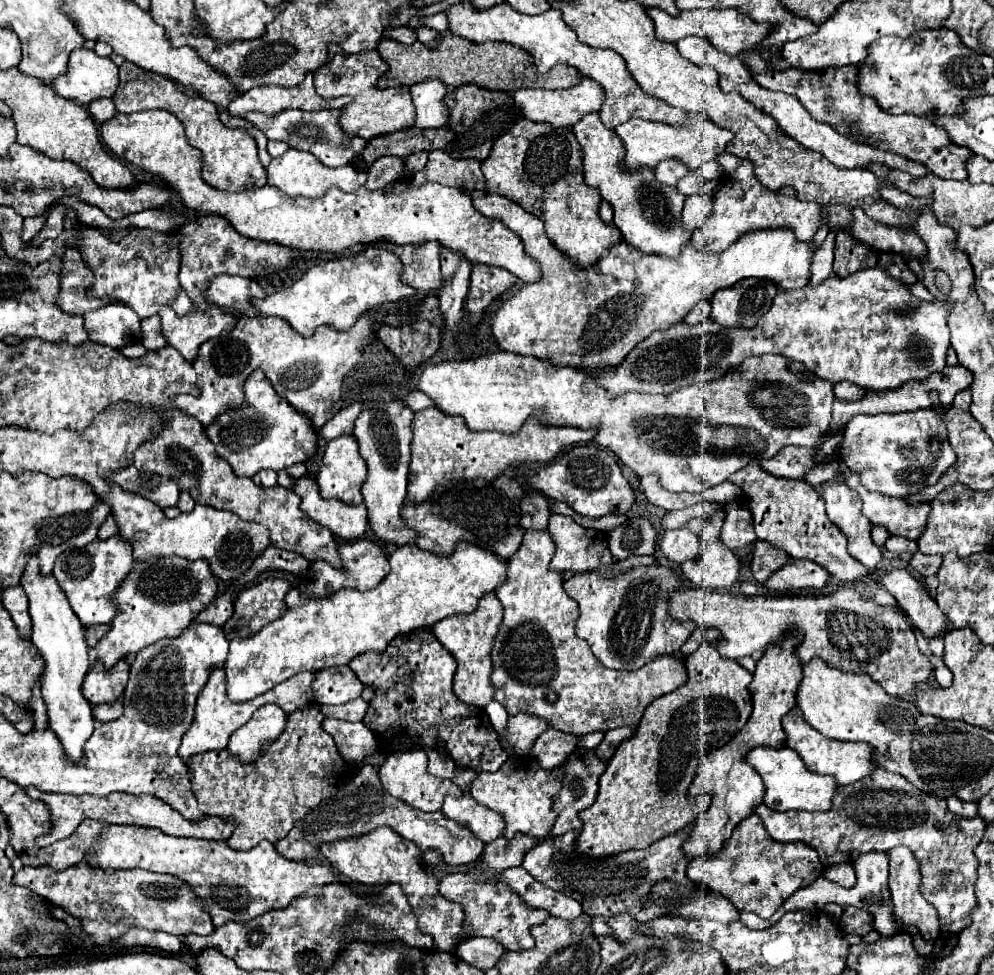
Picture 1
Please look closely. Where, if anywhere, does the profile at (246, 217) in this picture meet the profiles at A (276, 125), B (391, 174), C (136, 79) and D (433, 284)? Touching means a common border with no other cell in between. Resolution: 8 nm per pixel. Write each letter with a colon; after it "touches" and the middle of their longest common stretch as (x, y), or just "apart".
A: apart
B: touches (383, 187)
C: touches (193, 146)
D: touches (410, 244)

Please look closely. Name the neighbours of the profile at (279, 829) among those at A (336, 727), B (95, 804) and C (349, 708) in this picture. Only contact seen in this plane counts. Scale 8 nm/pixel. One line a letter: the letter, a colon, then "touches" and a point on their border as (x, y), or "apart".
A: touches (333, 740)
B: touches (224, 817)
C: touches (321, 711)

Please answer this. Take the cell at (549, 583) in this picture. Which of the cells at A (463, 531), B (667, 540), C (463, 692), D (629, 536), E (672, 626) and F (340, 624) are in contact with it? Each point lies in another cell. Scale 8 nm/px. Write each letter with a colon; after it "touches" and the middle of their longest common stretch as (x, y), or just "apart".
A: touches (519, 546)
B: apart
C: touches (492, 644)
D: apart
E: touches (589, 645)
F: touches (506, 576)

